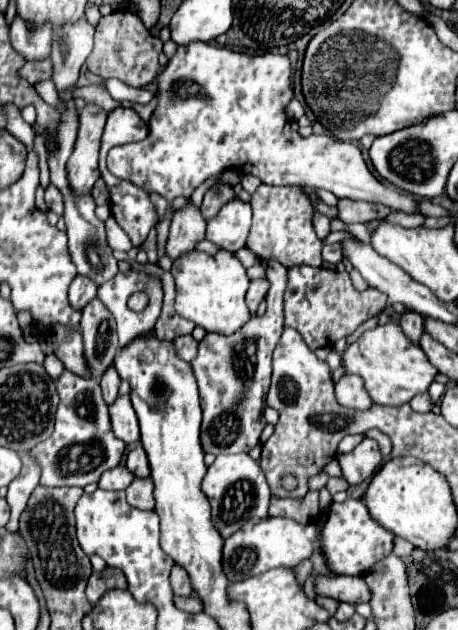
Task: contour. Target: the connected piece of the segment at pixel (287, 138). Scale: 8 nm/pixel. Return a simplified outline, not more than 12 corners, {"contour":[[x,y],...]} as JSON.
{"contour":[[180,45],[108,169],[168,205],[240,169],[416,211],[354,143],[300,137],[270,51]]}

